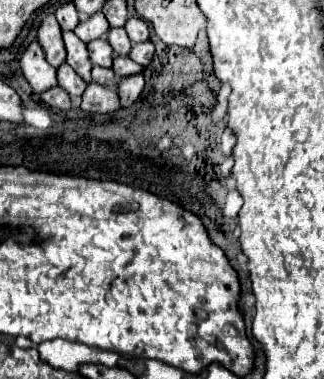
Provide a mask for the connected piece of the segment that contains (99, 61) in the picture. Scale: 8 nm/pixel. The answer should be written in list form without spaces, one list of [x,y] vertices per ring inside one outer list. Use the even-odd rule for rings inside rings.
[[[105,38],[101,40],[93,40],[87,44],[87,50],[89,50],[89,58],[93,64],[97,66],[111,66],[111,58],[113,58],[113,48],[105,42]]]

